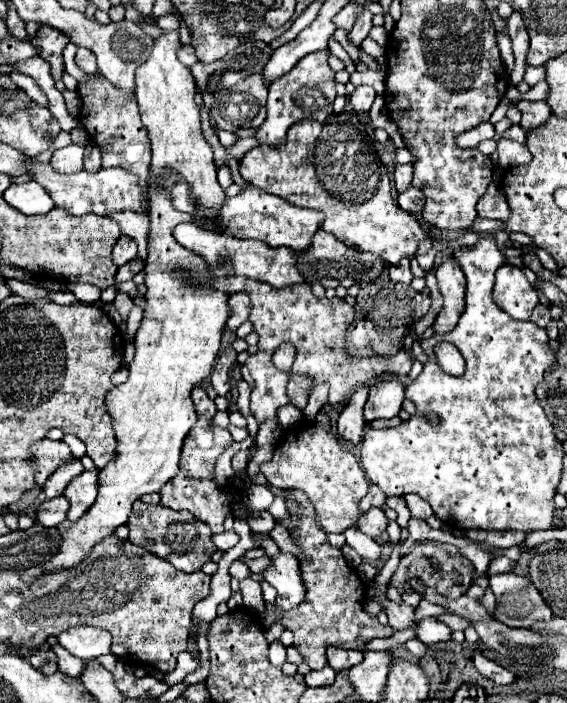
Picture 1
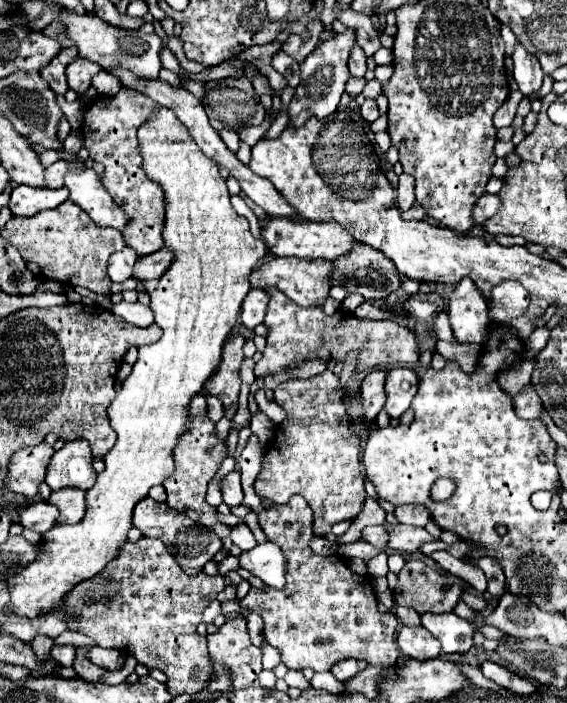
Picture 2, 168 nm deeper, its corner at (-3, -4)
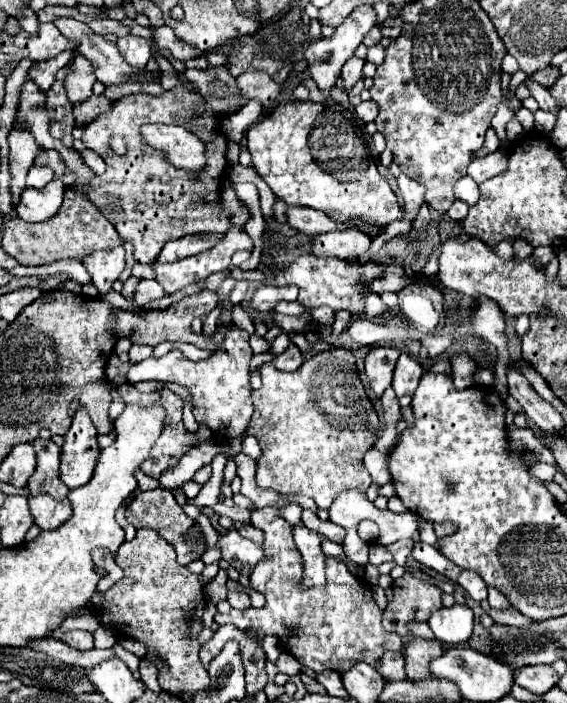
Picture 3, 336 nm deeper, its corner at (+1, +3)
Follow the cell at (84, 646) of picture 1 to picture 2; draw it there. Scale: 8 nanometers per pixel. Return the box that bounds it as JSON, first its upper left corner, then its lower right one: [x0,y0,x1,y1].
[89,646,125,670]

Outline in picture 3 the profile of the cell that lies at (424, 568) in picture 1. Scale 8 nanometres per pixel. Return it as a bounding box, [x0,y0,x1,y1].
[383,573,441,635]

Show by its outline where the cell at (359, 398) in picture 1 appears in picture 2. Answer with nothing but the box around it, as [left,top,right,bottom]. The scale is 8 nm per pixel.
[361,370,387,426]

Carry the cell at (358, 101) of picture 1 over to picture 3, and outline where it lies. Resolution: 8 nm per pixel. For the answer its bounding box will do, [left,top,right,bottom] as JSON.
[357,99,379,123]

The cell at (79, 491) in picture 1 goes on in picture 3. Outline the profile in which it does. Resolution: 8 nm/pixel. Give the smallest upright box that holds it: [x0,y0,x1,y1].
[29,493,73,531]

